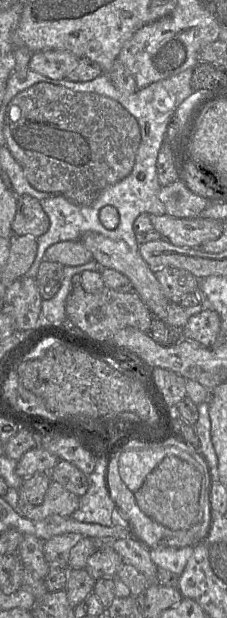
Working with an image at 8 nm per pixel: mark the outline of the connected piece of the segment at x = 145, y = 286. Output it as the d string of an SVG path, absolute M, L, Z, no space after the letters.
M96 232L84 233L79 241L92 253L93 259L102 267L114 269L127 276L133 284L135 291L153 317L165 320L168 311L169 299L163 293L154 270L144 261L139 251L133 251L124 241L113 240Z

